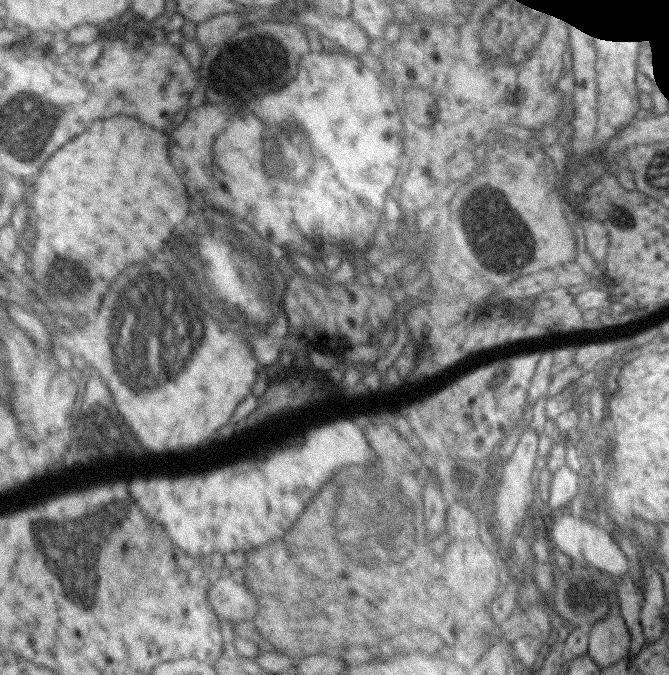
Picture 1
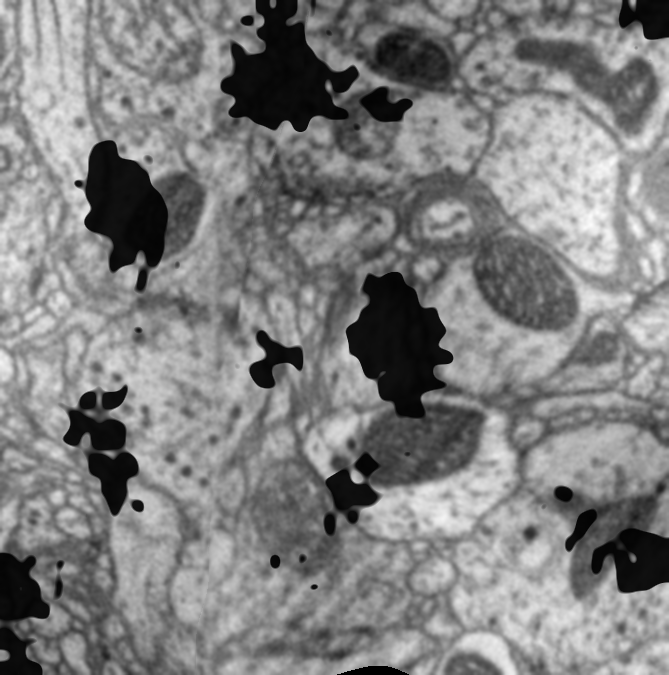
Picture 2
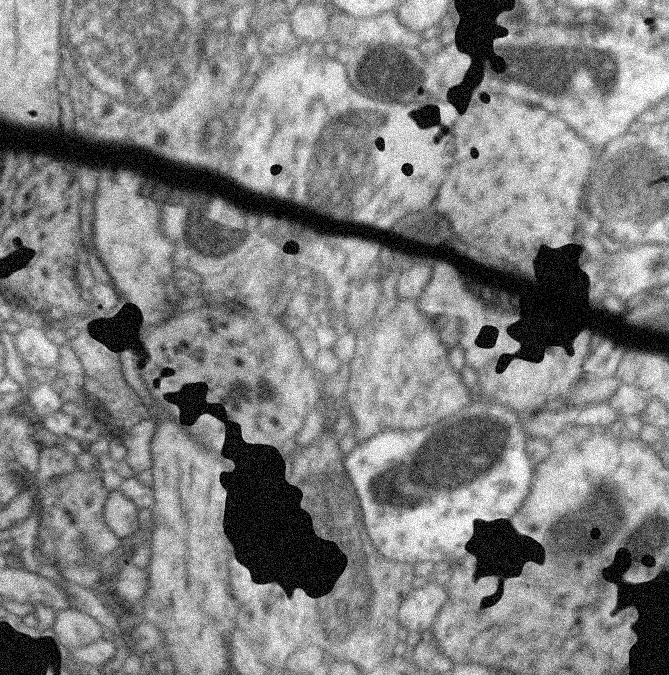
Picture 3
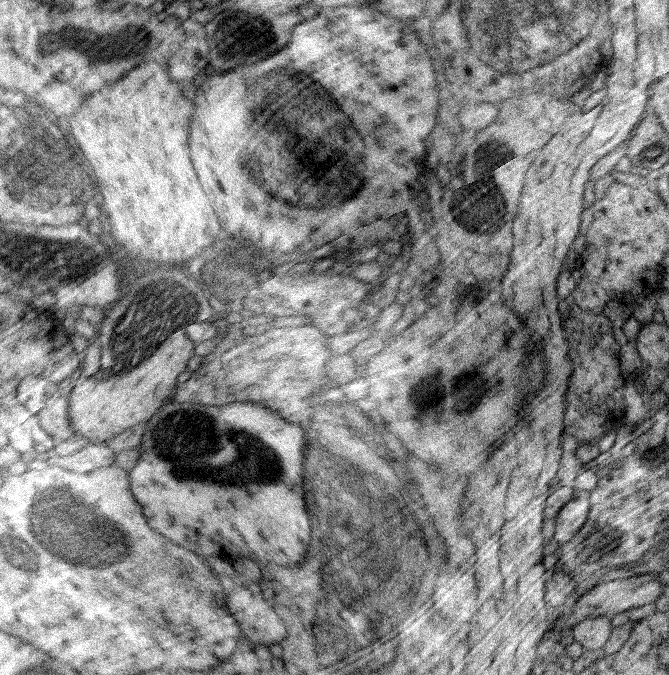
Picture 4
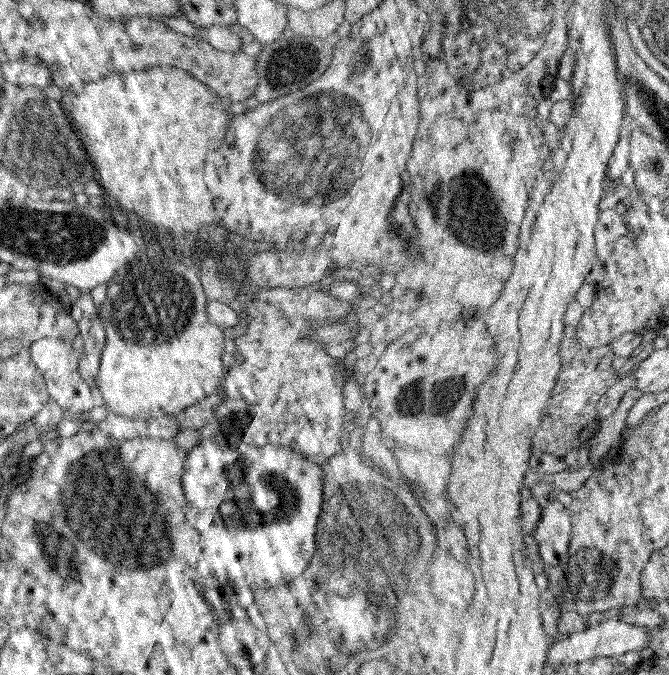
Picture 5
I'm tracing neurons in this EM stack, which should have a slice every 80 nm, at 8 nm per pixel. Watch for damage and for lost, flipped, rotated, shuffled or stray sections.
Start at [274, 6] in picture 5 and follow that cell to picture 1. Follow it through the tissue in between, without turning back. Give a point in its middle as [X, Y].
[198, 0]

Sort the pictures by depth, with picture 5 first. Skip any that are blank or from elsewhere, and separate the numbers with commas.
5, 4, 3, 2, 1

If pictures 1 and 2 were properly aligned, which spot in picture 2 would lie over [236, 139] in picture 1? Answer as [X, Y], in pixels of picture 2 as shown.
[424, 118]

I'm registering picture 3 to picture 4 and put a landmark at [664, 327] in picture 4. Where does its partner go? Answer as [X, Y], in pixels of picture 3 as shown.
[17, 338]

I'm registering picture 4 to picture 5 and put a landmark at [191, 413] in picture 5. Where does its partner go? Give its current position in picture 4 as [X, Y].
[142, 430]

